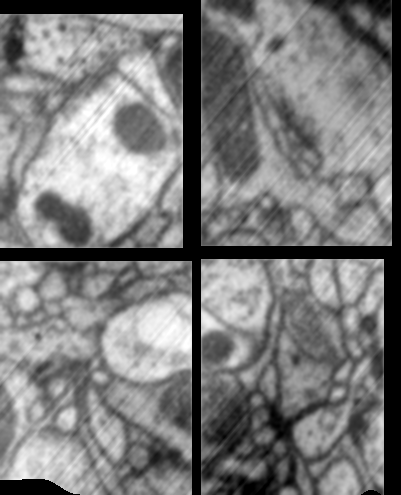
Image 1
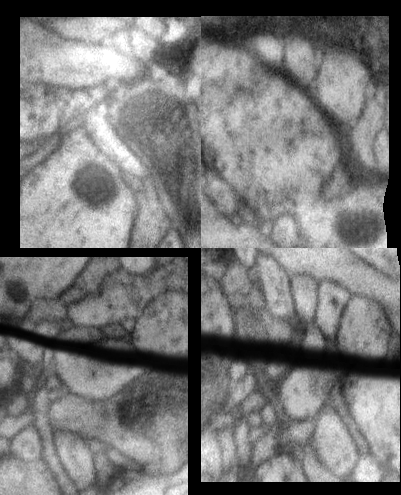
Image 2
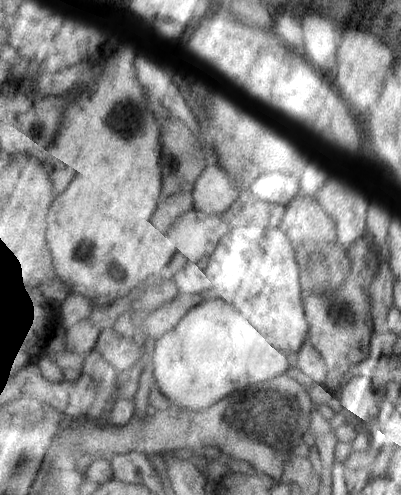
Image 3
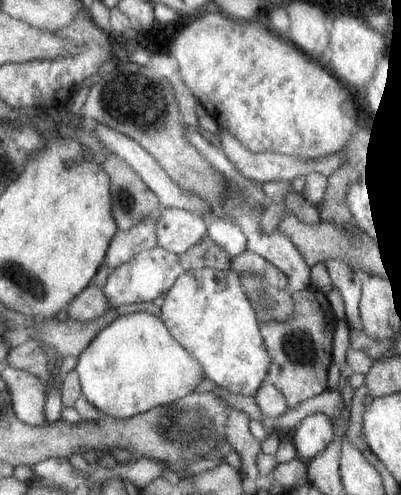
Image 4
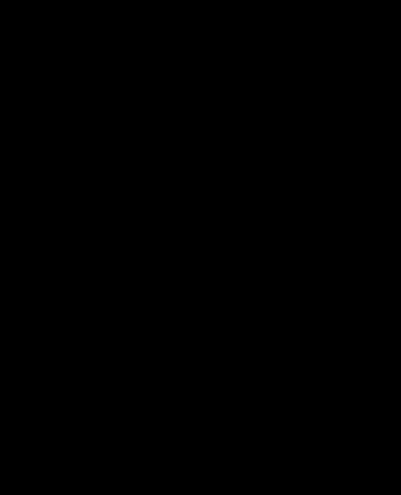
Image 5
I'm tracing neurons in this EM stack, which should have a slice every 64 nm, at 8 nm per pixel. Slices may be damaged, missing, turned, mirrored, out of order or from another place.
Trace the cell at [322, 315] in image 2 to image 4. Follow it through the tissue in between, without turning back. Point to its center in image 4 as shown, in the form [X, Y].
[350, 284]

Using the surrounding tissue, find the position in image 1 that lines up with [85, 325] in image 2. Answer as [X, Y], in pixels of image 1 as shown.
[150, 274]

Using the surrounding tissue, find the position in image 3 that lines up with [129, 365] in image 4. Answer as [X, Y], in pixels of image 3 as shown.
[208, 351]

